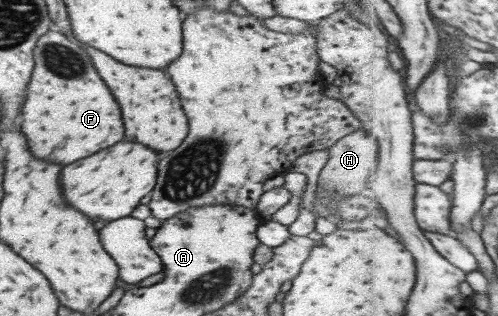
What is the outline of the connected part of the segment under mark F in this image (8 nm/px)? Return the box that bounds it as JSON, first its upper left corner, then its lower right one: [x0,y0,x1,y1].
[20,30,124,164]

